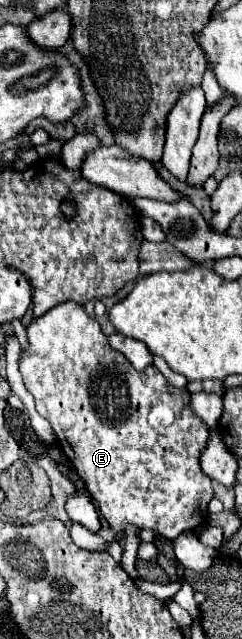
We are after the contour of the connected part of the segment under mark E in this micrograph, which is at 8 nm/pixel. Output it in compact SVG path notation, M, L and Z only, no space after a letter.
M64 302L64 304L58 304L54 306L52 310L48 310L44 316L40 318L34 318L30 322L30 326L26 328L26 336L28 336L28 346L22 348L22 354L20 354L20 360L18 360L18 366L20 366L20 374L24 378L24 384L26 384L26 390L34 396L34 402L36 402L36 412L46 418L50 422L50 426L54 428L54 434L56 438L60 440L60 446L64 450L64 454L68 456L68 460L74 464L78 476L84 480L86 488L92 492L96 504L98 504L98 510L102 514L102 518L108 522L108 526L112 530L124 530L126 532L126 550L122 554L122 564L124 564L124 570L130 574L130 578L138 578L138 572L134 570L134 558L136 558L136 552L134 548L138 546L138 536L136 536L136 528L148 528L148 530L156 530L158 534L166 536L166 538L178 538L180 534L184 532L192 532L196 530L200 524L204 524L206 516L208 516L208 504L210 500L214 498L214 490L212 490L212 480L200 470L200 450L206 446L206 440L208 440L208 426L204 426L188 408L188 398L190 398L190 392L184 390L184 388L174 388L166 382L166 378L154 368L154 366L148 366L146 370L138 372L132 368L132 364L116 350L112 350L112 346L108 346L108 336L102 332L100 324L90 318L84 308L76 302Z

